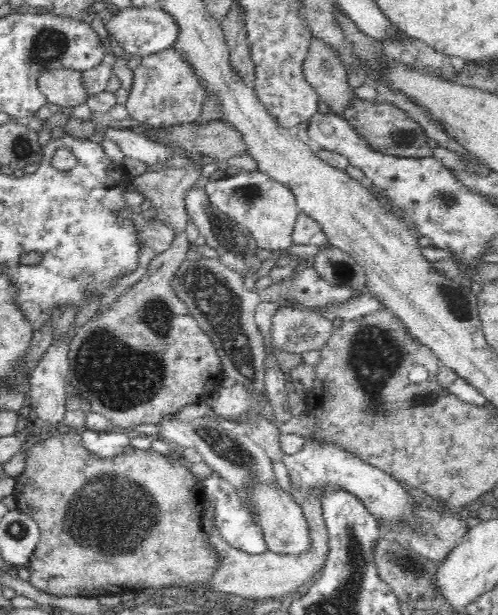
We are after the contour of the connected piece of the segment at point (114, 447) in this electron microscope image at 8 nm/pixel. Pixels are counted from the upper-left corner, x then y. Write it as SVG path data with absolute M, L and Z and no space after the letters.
M86 430L81 433L81 441L88 452L98 458L112 459L122 454L130 446L132 434L125 431L98 432Z

